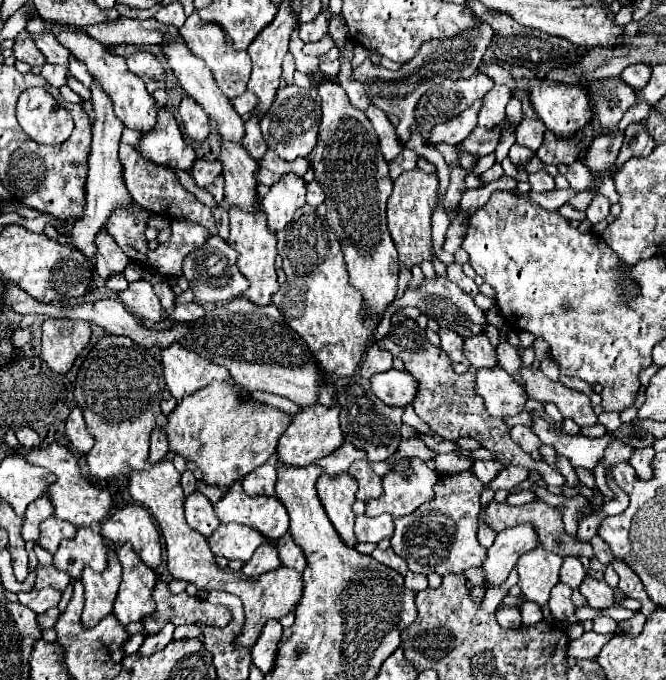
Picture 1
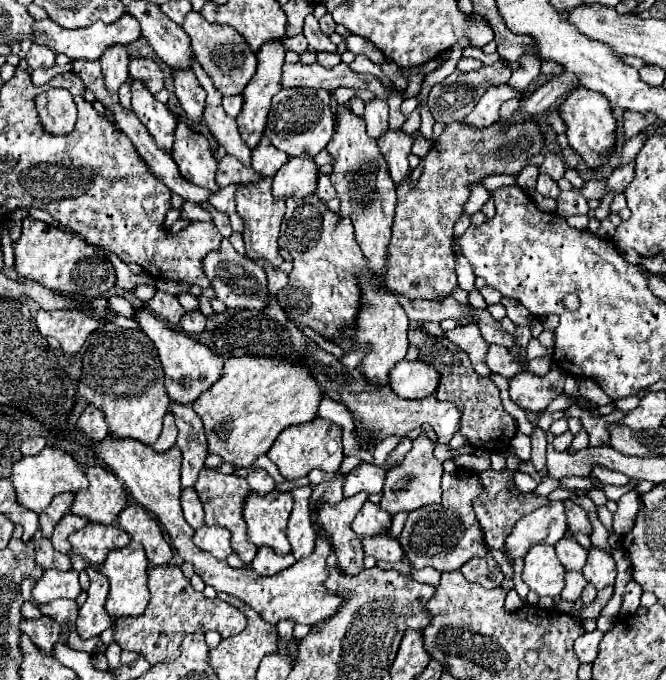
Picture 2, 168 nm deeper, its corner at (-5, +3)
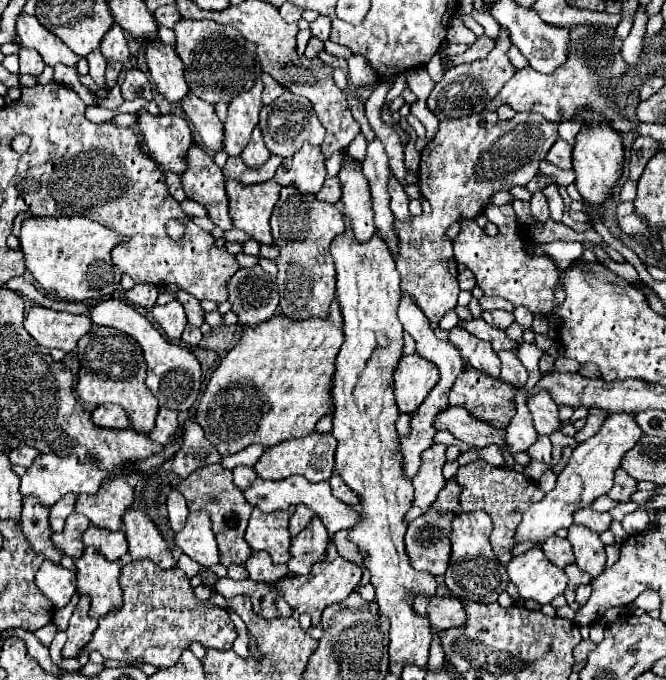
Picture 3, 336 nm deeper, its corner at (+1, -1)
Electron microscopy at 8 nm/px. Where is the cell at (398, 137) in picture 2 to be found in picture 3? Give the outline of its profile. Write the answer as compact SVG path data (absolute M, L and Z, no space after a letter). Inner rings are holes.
M390 174L390 180L388 180L388 194L390 194L390 208L392 208L394 216L398 220L410 220L408 196L404 194L404 190L402 190L402 186L394 174Z

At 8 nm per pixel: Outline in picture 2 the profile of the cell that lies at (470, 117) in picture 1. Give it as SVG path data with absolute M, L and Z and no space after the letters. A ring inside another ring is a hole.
M500 84L500 86L492 86L488 88L488 92L480 98L480 102L476 104L476 108L470 112L468 118L464 118L464 122L476 126L476 128L486 128L494 122L500 120L500 106L510 100L510 98L522 98L524 92L512 88L510 84Z

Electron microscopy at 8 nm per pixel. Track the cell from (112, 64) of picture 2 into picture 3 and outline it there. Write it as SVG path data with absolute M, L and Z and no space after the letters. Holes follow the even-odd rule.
M114 24L108 34L102 38L102 44L100 44L100 50L106 58L108 64L114 64L114 62L120 62L124 68L130 66L130 60L128 60L128 46L126 46L126 38L124 38L124 32L118 24Z

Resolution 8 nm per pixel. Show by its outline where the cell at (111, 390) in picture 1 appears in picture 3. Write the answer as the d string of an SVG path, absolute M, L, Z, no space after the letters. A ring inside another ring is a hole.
M92 326L86 336L78 342L78 360L80 374L76 392L86 404L118 404L128 412L128 420L132 430L148 434L154 428L154 420L158 414L158 402L146 388L146 360L142 356L142 348L132 336L108 326Z

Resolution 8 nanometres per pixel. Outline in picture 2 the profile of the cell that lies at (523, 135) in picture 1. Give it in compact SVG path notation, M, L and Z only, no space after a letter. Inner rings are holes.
M544 152L544 156L546 158L544 158L544 164L540 166L540 172L548 174L554 182L558 182L564 176L564 172L566 172L564 160L558 154L550 154L550 152Z

